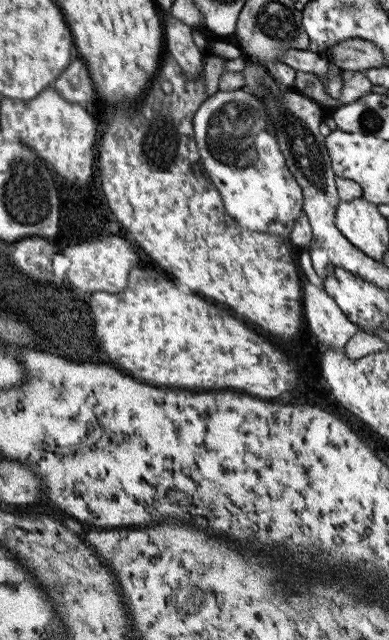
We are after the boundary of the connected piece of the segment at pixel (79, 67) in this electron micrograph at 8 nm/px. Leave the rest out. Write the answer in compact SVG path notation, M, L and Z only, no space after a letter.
M81 59L71 61L67 69L57 77L55 89L67 100L73 103L87 103L95 97L93 82L89 79L86 63Z

